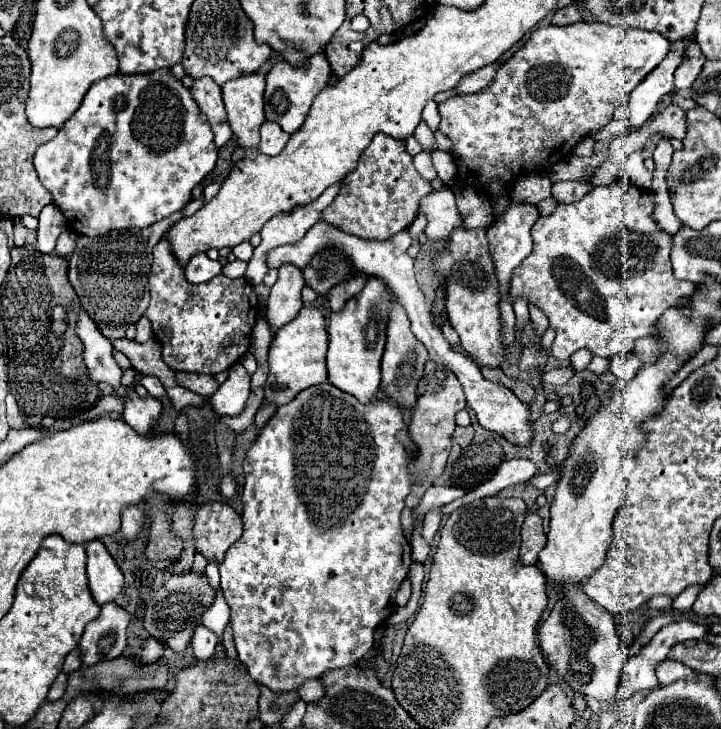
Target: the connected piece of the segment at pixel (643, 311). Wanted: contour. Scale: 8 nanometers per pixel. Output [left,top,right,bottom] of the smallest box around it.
[511,178,695,360]

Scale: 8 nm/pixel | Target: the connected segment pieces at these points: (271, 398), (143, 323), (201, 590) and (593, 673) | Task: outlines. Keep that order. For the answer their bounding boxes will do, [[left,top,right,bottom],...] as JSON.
[[265,306,327,406],[135,316,153,344],[143,570,217,652],[539,586,627,702]]

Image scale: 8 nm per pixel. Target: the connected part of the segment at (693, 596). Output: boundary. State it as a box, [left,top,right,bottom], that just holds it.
[673,584,705,612]

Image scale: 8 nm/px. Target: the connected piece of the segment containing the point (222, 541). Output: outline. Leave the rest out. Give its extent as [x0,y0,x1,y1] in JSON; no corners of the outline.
[193,502,243,560]

